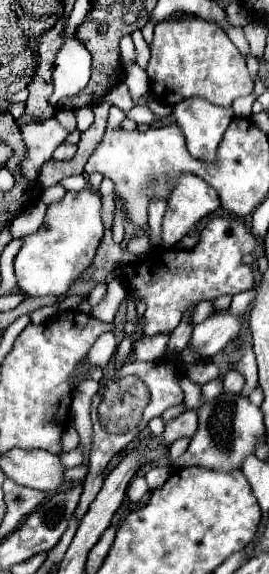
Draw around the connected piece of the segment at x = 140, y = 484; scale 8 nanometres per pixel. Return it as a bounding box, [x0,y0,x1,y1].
[126,477,150,503]

